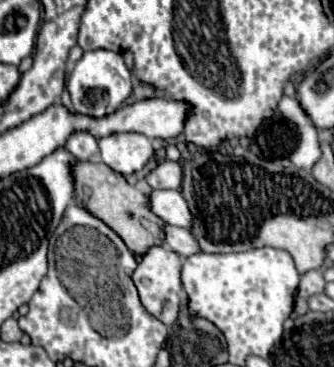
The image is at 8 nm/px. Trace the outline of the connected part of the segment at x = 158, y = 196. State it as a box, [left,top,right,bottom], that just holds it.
[149,190,191,230]

